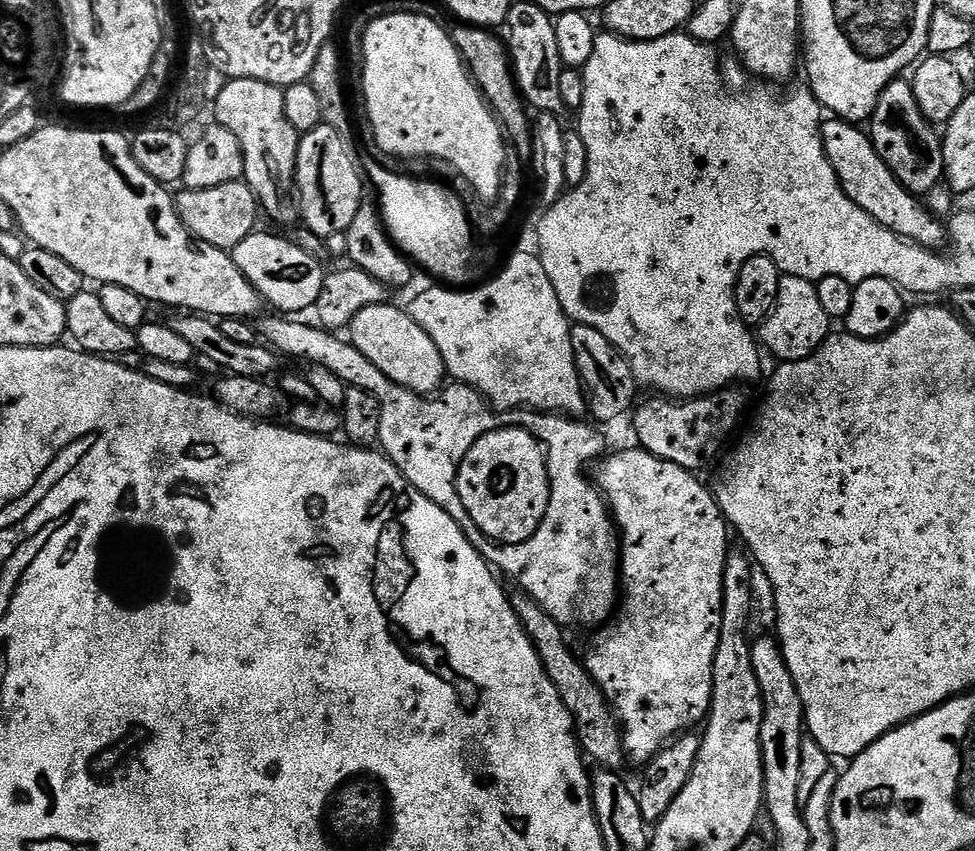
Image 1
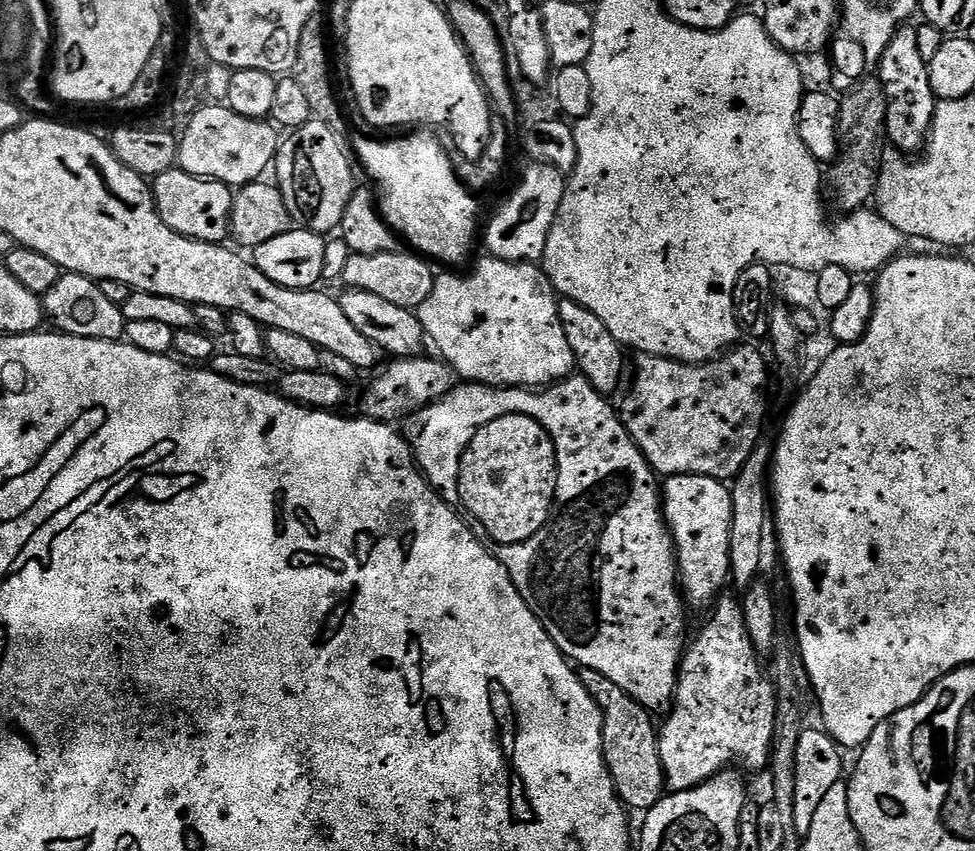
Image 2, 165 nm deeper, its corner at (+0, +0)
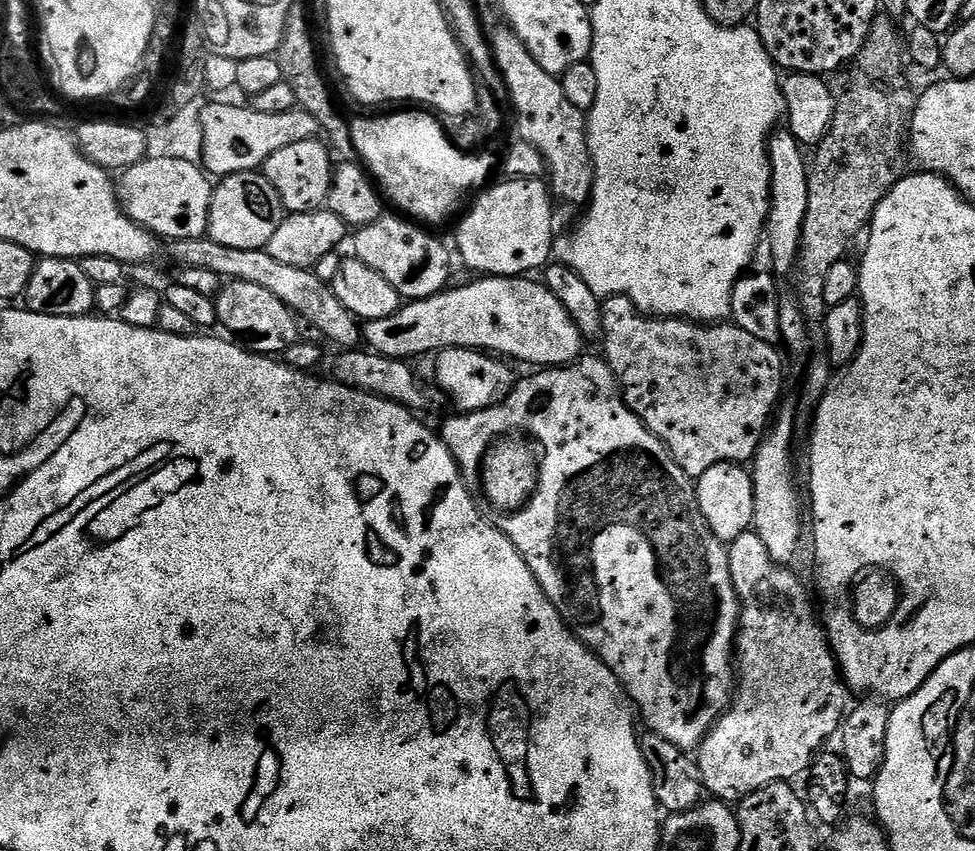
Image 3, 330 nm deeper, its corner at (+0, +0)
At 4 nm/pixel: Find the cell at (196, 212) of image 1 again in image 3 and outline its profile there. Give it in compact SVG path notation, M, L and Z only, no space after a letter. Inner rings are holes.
M149 155L118 176L118 199L124 213L164 242L207 233L213 189L209 173L200 164L182 162L182 158Z

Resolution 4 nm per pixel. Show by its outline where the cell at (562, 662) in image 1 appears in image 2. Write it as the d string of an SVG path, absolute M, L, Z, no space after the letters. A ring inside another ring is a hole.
M583 669L579 677L595 698L600 713L604 715L604 729L602 730L604 761L610 770L621 801L629 809L652 808L661 800L666 788L662 758L658 754L658 728L655 723L652 725L653 713L643 708L633 696L626 694L622 686L617 686L615 682L610 682L610 678L594 670Z

